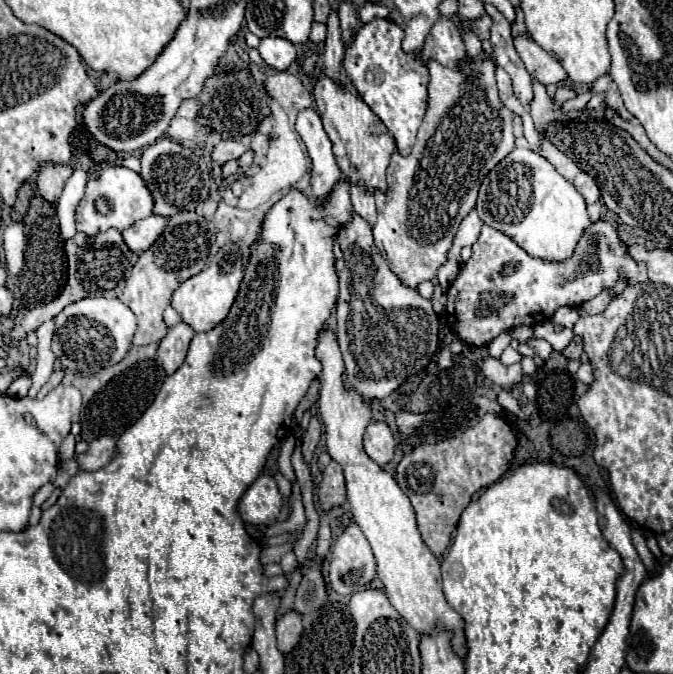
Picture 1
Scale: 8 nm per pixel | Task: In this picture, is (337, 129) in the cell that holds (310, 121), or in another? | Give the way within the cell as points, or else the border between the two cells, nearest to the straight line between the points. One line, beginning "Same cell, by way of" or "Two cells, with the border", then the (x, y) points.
Two cells, with the border (314, 107), (320, 114), (324, 131), (328, 134), (328, 137), (332, 142), (332, 151), (336, 163), (340, 166), (340, 169), (342, 170), (343, 177)

